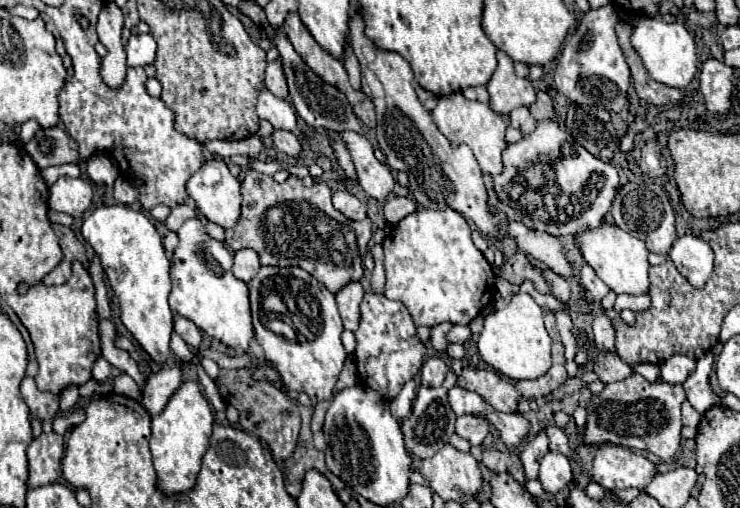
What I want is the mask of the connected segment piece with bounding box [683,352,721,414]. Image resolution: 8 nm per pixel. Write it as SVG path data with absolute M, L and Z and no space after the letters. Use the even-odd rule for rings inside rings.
M707 352L705 356L701 356L697 360L697 370L683 382L683 388L687 392L687 400L701 414L707 412L709 408L721 404L721 398L713 392L713 388L709 384L709 374L711 374L711 368L713 368L713 360L715 360L713 352Z

